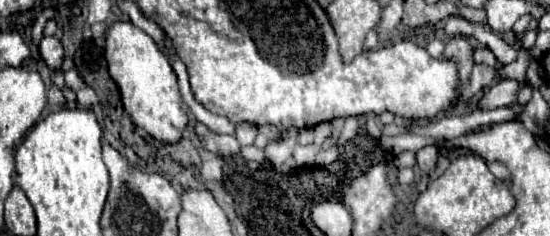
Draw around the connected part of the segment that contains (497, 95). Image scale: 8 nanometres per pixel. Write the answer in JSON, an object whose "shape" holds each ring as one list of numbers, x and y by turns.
{"shape":[[502,79,494,83,488,91,482,93,482,97,476,101,474,109,498,109,498,107,508,107,516,101,516,93,520,89,520,83,512,79]]}

